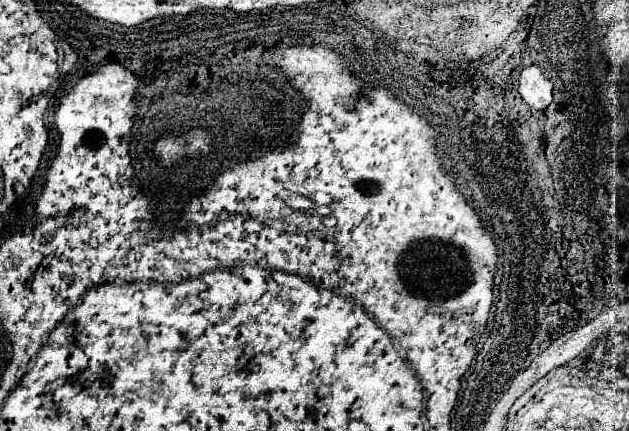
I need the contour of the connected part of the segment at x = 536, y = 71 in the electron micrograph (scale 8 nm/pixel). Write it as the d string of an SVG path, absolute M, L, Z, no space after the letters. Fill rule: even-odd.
M528 65L522 69L518 93L532 109L538 111L544 111L552 103L552 83L538 65Z

